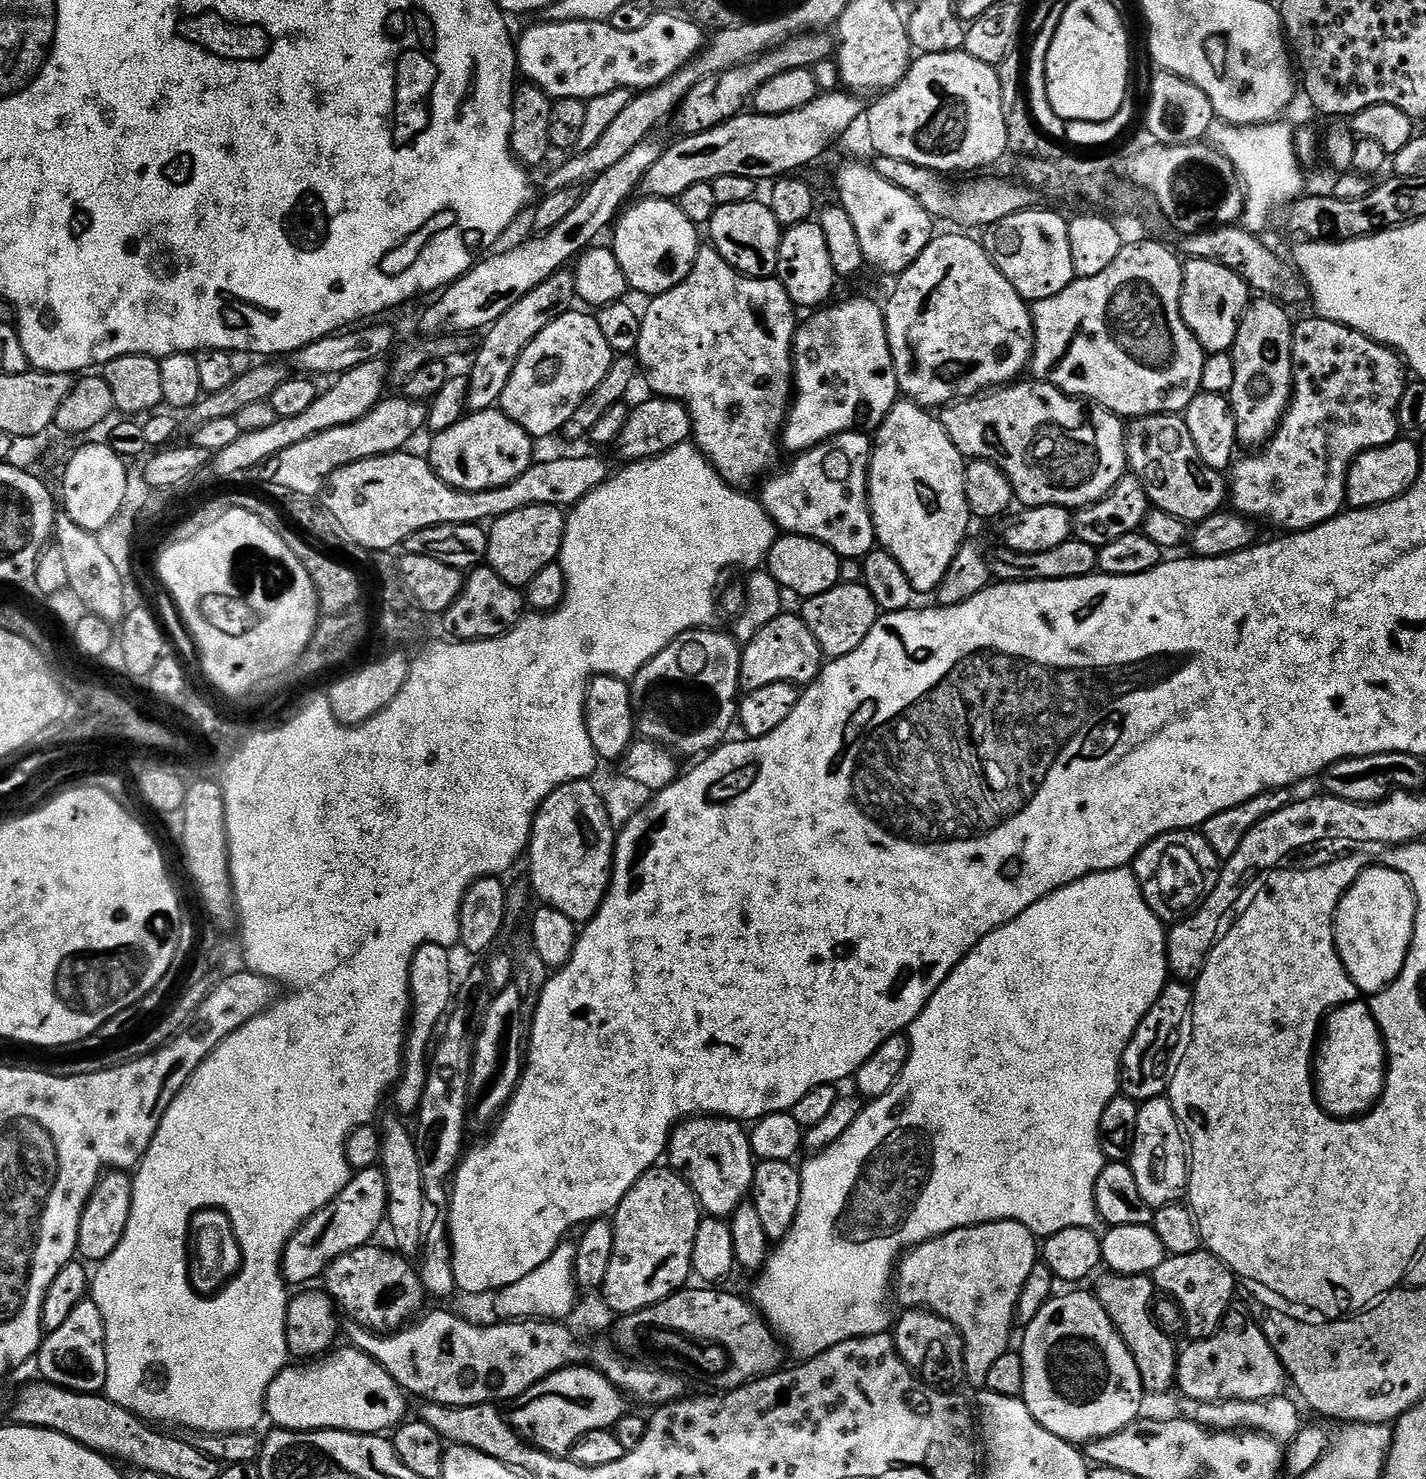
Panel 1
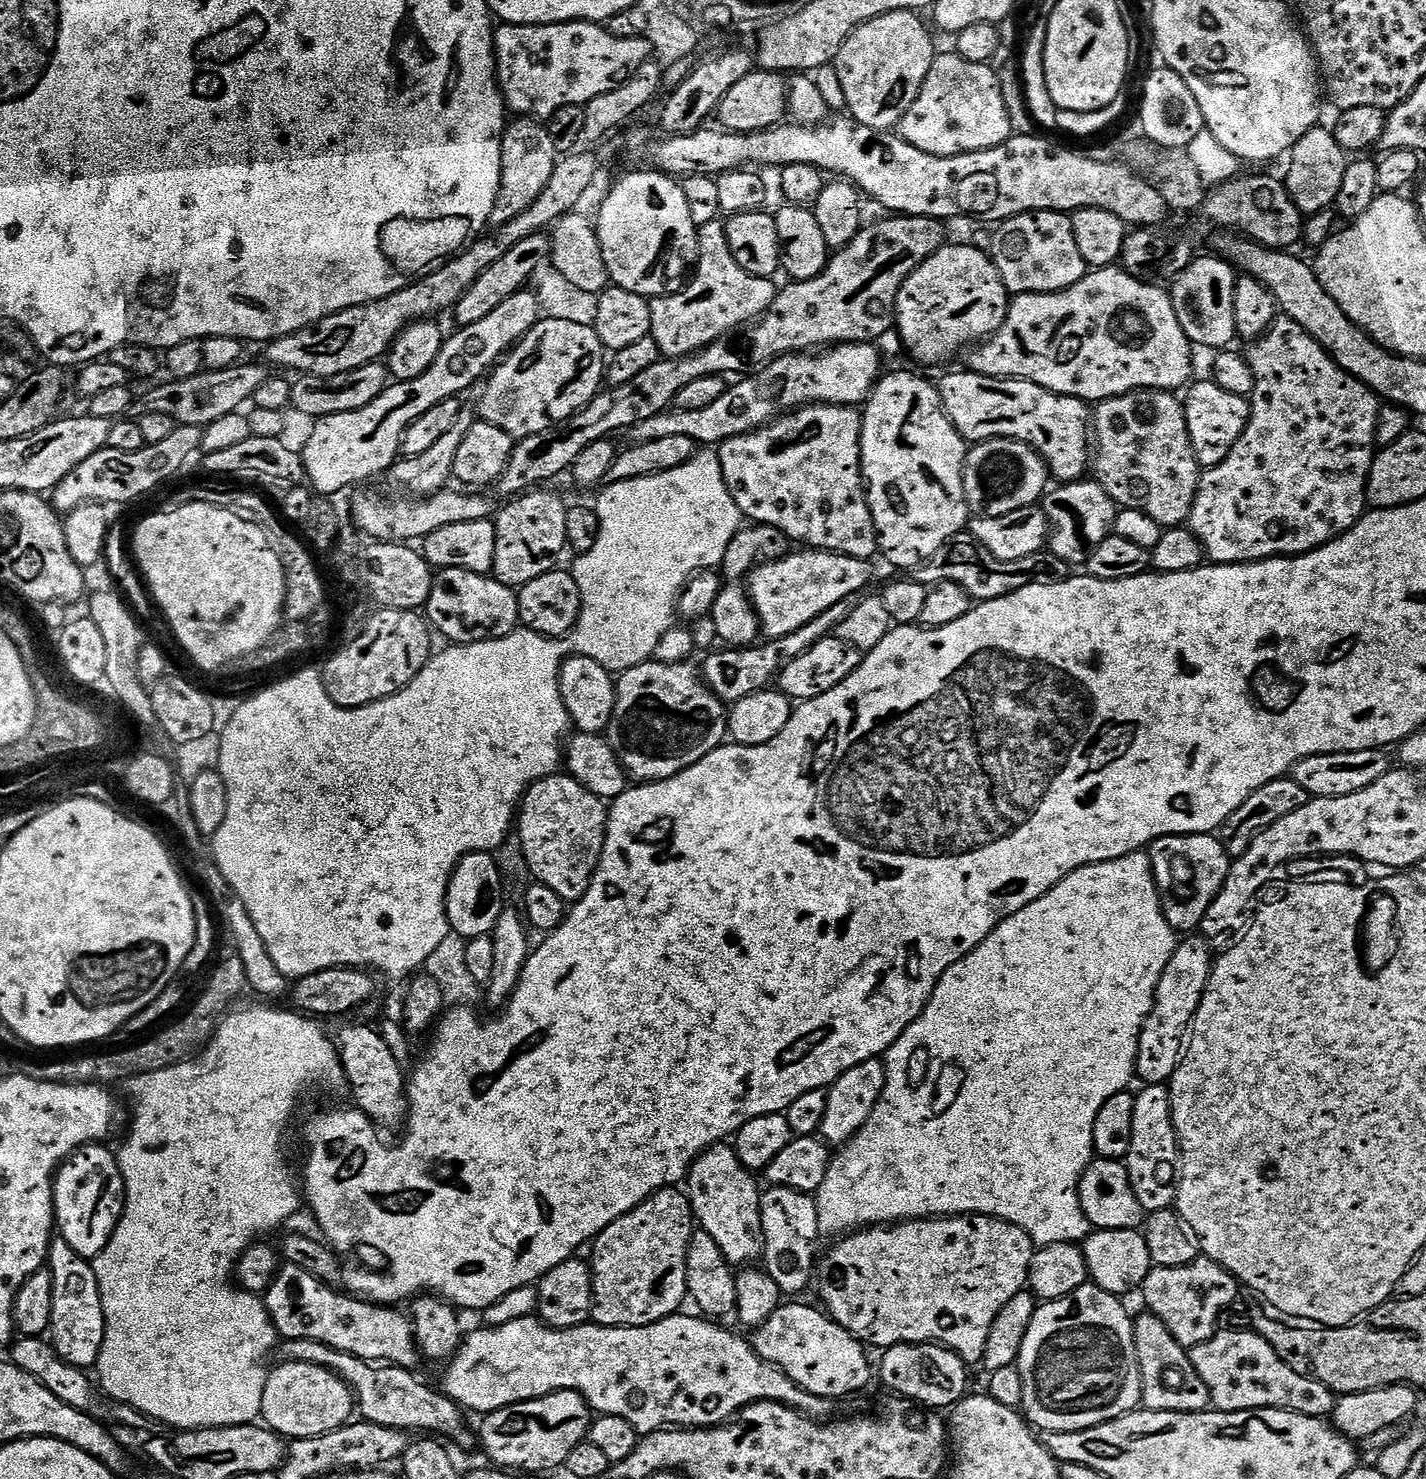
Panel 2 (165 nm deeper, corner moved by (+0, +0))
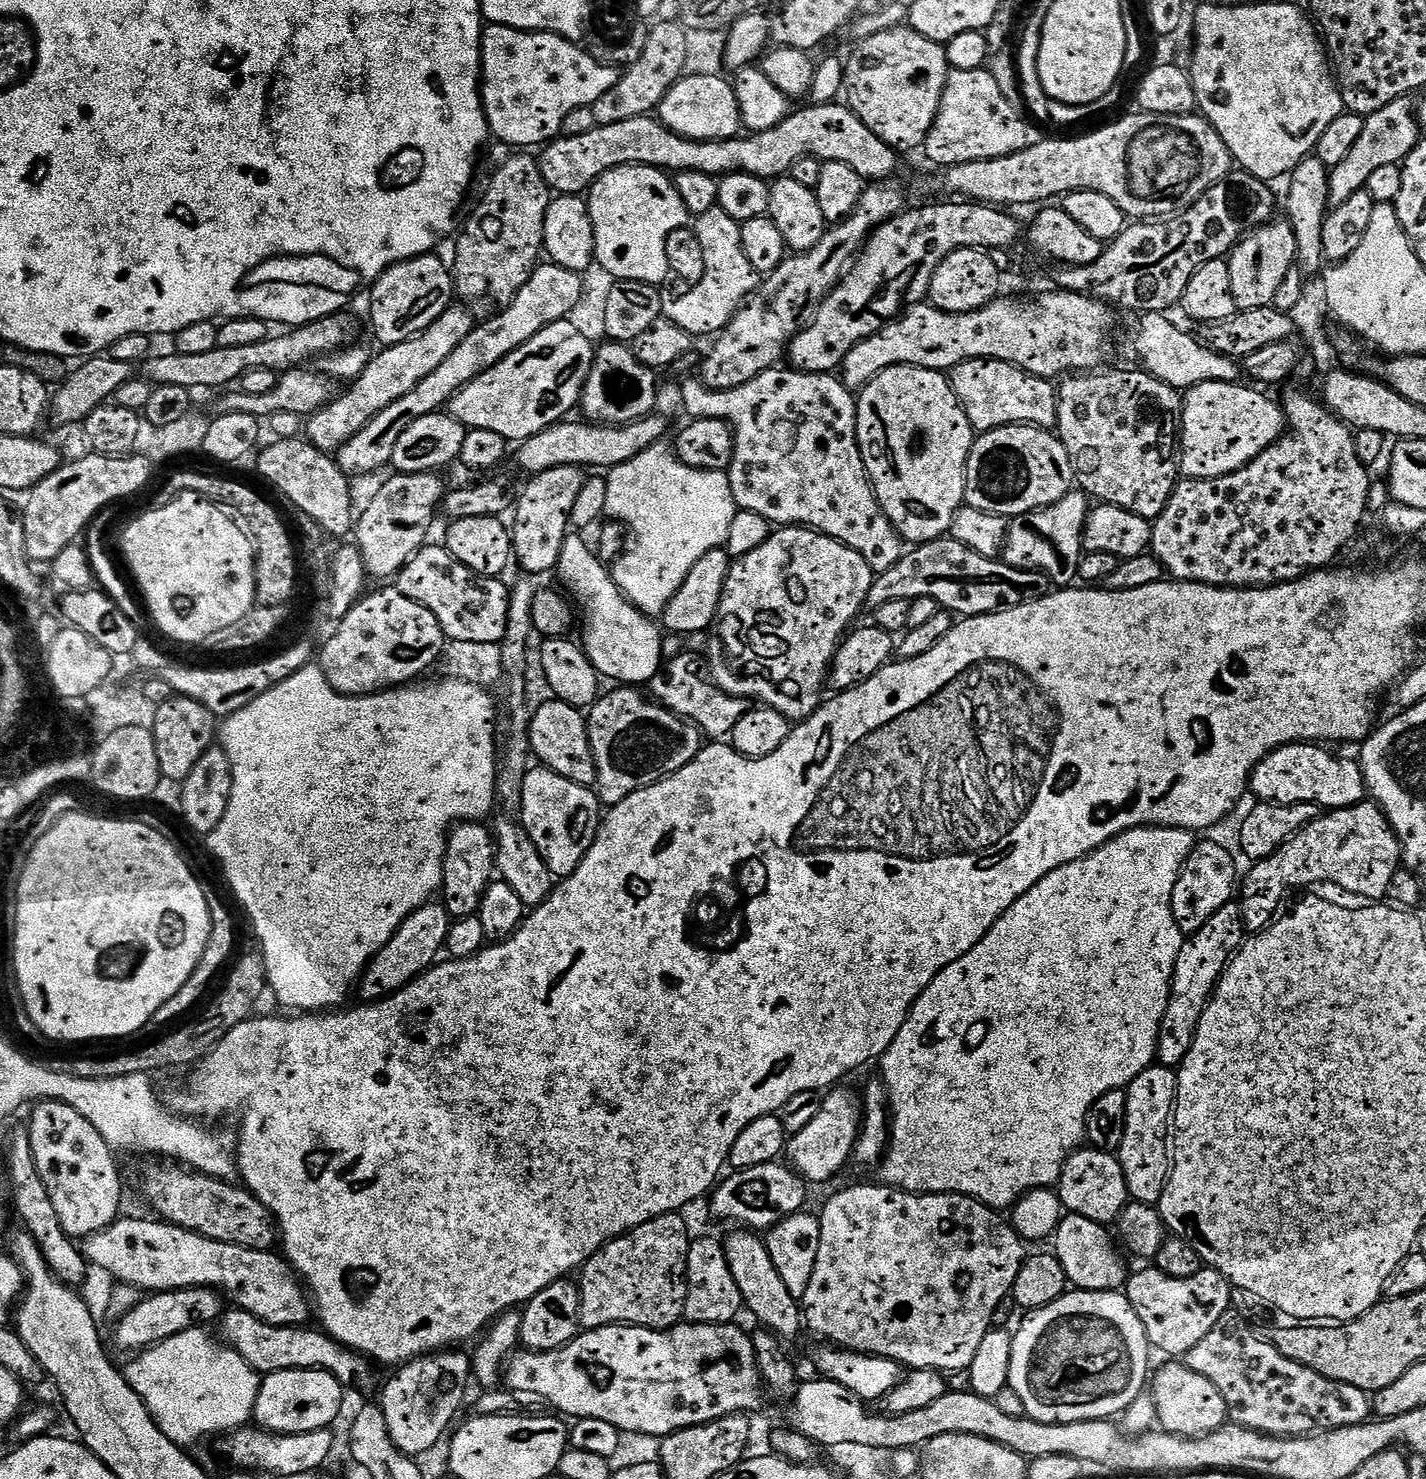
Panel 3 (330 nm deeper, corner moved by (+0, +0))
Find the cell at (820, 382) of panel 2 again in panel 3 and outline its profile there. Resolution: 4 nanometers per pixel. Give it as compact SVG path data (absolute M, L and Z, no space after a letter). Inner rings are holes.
M660 415L643 416L629 424L599 422L551 424L549 428L543 428L541 432L534 434L517 447L520 449L516 452L516 464L522 471L528 472L527 474L545 472L551 468L583 468L585 470L617 468L622 466L622 462L630 462L630 458L638 458L638 454L642 454L650 446L661 443L665 439L664 431L668 428L668 420Z

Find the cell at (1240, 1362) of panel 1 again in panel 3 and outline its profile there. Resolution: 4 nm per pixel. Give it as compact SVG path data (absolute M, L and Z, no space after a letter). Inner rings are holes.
M1225 1318L1190 1350L1186 1363L1190 1370L1202 1374L1202 1378L1214 1382L1214 1390L1222 1394L1222 1402L1226 1402L1228 1420L1231 1423L1262 1432L1265 1436L1311 1436L1317 1432L1326 1432L1330 1428L1345 1428L1365 1423L1373 1415L1374 1404L1369 1393L1358 1390L1358 1386L1346 1386L1346 1382L1334 1382L1330 1378L1322 1378L1314 1370L1302 1366L1298 1362L1290 1362L1270 1342L1260 1339L1255 1331L1251 1332L1240 1320Z

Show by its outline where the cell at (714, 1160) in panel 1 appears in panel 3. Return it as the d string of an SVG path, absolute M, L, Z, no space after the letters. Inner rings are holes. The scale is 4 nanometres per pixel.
M732 1230L722 1243L726 1262L730 1262L730 1274L734 1274L734 1282L738 1282L738 1290L744 1299L744 1308L752 1311L761 1329L780 1337L781 1341L789 1342L802 1332L802 1308L786 1290L778 1270L774 1270L774 1262L770 1262L770 1250L763 1239L760 1240L755 1231Z

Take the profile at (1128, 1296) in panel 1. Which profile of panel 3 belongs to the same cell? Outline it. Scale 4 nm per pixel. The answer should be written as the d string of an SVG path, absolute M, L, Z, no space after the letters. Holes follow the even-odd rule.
M1164 1362L1150 1380L1150 1393L1157 1408L1156 1423L1175 1436L1205 1436L1223 1428L1228 1420L1226 1402L1214 1390L1214 1382L1190 1370L1184 1362Z

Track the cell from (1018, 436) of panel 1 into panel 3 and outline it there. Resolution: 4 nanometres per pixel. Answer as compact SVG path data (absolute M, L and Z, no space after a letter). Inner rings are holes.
M967 360L957 368L951 369L950 379L958 402L966 410L966 418L970 418L972 427L977 433L989 432L1007 424L1034 424L1037 428L1055 429L1058 392L1055 387L1051 388L1048 385L1051 383L1043 376L1032 376L1018 366L1001 360Z

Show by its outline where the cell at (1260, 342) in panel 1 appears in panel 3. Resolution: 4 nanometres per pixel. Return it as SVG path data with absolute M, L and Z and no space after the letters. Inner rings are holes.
M1276 218L1260 228L1254 228L1232 249L1227 262L1230 266L1230 290L1237 309L1269 307L1276 299L1278 286L1282 286L1282 278L1286 278L1296 264L1294 230L1284 218Z

